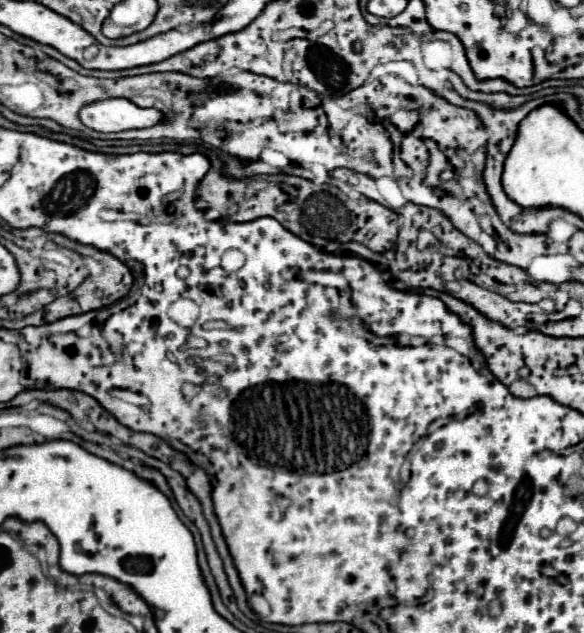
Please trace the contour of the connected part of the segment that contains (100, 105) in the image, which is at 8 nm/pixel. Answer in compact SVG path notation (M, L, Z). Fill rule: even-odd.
M104 99L90 103L80 111L80 119L86 127L102 133L142 129L156 125L162 115L152 109L140 109L128 99Z

